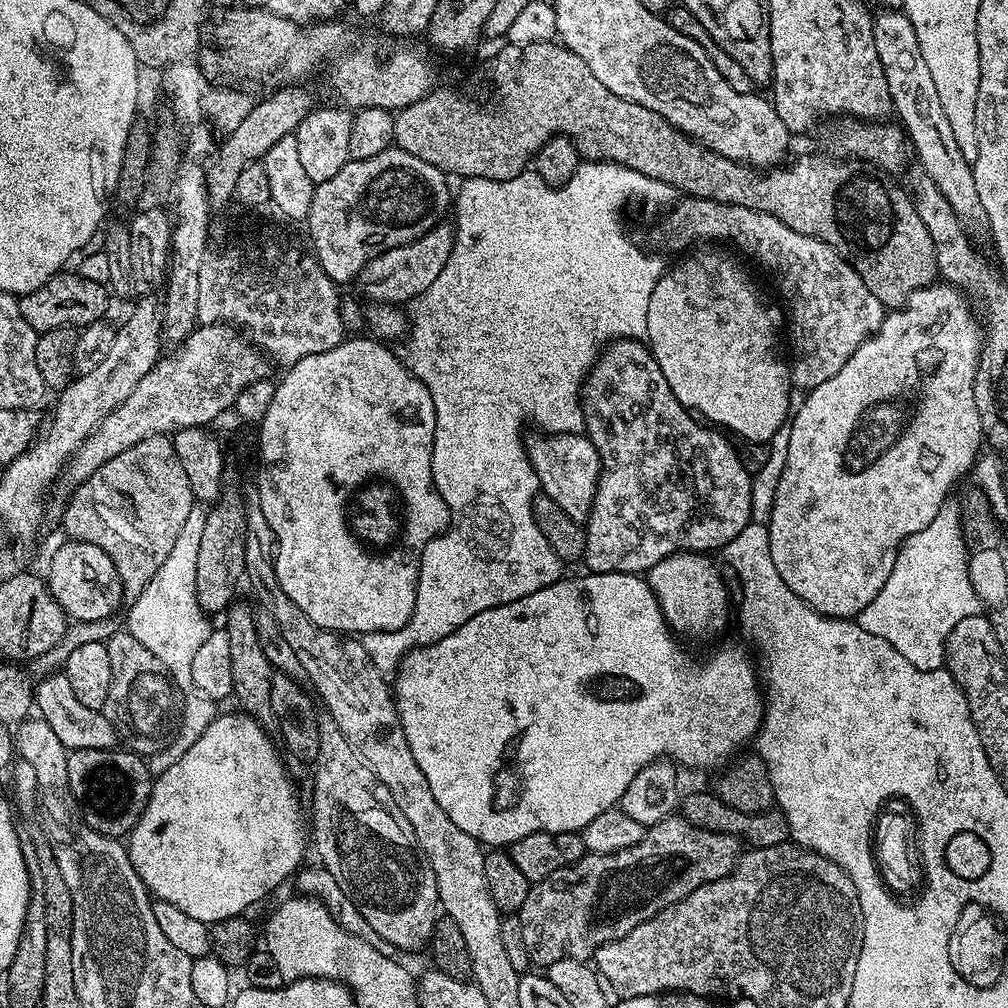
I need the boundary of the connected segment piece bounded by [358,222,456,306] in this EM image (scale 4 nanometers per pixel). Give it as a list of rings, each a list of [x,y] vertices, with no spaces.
[[[441,222],[431,228],[426,234],[422,234],[416,240],[410,241],[397,248],[386,250],[378,254],[361,270],[358,277],[358,285],[372,302],[382,304],[407,305],[442,274],[442,266],[446,266],[446,258],[450,258],[450,250],[456,241],[456,233],[453,225]]]

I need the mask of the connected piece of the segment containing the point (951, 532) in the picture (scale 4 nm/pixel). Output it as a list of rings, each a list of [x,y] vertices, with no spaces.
[[[945,502],[942,510],[938,510],[934,522],[927,524],[918,534],[910,534],[900,545],[900,552],[894,562],[894,570],[890,570],[890,578],[886,578],[886,586],[878,590],[878,598],[866,606],[858,617],[858,622],[866,634],[875,634],[877,638],[886,638],[910,666],[918,666],[918,670],[938,670],[945,667],[946,657],[944,645],[948,643],[950,630],[962,622],[962,618],[981,615],[982,609],[978,594],[974,594],[974,586],[968,573],[970,549],[964,538],[962,512],[952,502]]]

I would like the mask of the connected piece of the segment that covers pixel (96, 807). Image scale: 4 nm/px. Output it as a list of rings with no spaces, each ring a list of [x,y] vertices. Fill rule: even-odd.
[[[119,747],[106,750],[72,750],[68,753],[68,777],[70,778],[70,790],[76,796],[79,807],[83,809],[82,815],[88,825],[98,834],[106,834],[117,838],[127,837],[132,831],[138,818],[146,810],[146,802],[152,793],[153,778],[148,772],[145,757],[132,752],[120,752]]]

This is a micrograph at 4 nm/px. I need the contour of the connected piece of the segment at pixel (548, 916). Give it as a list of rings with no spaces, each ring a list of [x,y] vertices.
[[[679,814],[667,816],[665,820],[658,822],[653,828],[647,829],[642,842],[638,842],[626,850],[618,850],[614,854],[594,854],[593,852],[588,852],[578,862],[574,862],[562,870],[554,870],[554,874],[550,874],[550,878],[546,878],[542,882],[529,887],[526,894],[526,902],[522,902],[518,913],[518,919],[522,926],[522,942],[526,942],[528,959],[533,965],[541,964],[541,966],[562,962],[563,960],[587,961],[589,958],[595,957],[596,951],[602,946],[606,946],[626,934],[630,934],[630,930],[634,930],[634,926],[642,926],[642,922],[654,918],[654,914],[658,914],[662,910],[669,908],[670,905],[677,904],[682,898],[694,894],[694,890],[698,890],[698,886],[706,886],[710,882],[722,879],[724,876],[731,876],[741,855],[742,844],[737,837],[727,836],[721,832],[711,832],[705,828],[696,828],[689,820],[685,820]]]

